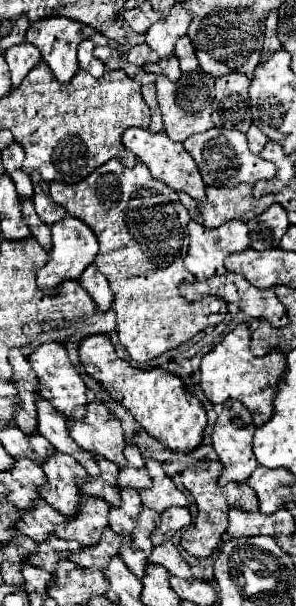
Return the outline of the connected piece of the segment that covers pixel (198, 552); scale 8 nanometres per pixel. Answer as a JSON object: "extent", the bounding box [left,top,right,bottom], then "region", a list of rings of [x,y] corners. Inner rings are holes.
{"extent":[181,461,259,557],"region":[[[201,461],[195,467],[183,471],[181,475],[181,483],[195,497],[199,509],[195,523],[183,531],[183,541],[181,541],[181,547],[193,557],[209,557],[217,549],[223,533],[227,531],[227,509],[237,507],[243,511],[259,511],[259,499],[247,483],[229,483],[225,487],[217,485],[221,469],[223,465],[217,461]]]}

